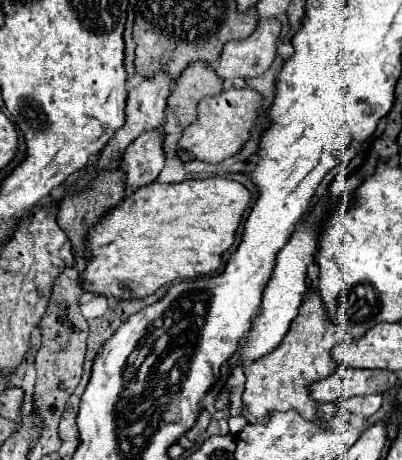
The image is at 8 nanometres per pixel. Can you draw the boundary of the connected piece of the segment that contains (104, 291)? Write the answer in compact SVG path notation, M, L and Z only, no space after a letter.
M225 177L139 187L89 231L87 247L93 257L83 273L83 281L89 283L87 291L117 299L141 299L173 281L215 273L223 253L235 243L235 231L249 201L247 187Z

